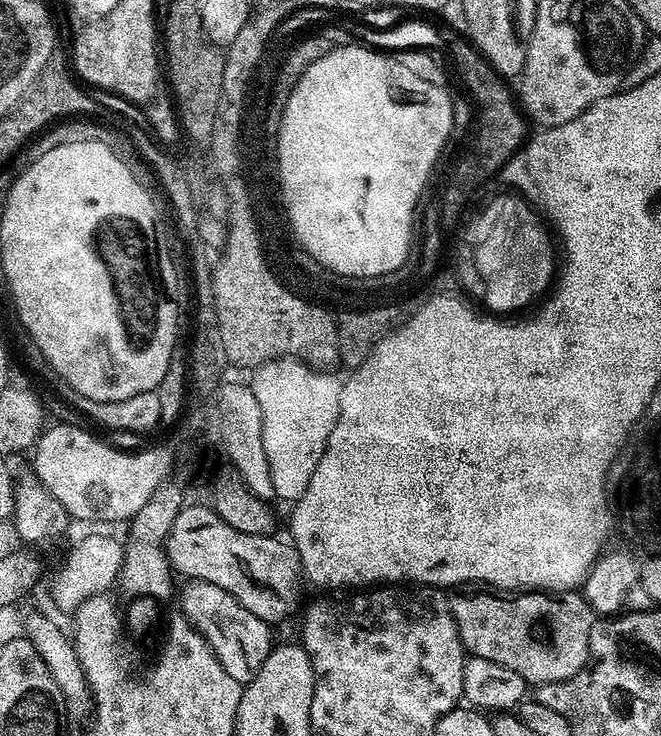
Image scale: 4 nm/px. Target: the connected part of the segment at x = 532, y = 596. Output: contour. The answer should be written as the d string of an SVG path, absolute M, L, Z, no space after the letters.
M473 582L453 587L447 597L465 653L490 658L490 662L498 662L498 666L514 670L514 674L522 677L528 686L562 682L585 671L592 647L590 630L594 611L579 591L509 590Z

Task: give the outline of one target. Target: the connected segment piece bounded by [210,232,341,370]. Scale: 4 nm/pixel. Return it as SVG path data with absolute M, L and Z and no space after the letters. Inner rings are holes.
M236 232L232 256L215 265L210 286L216 289L216 297L219 297L222 346L233 365L259 366L265 360L295 358L317 370L332 370L335 364L341 363L337 317L332 317L324 309L327 307L319 303L295 300L284 292L265 271L260 248L256 248L256 236L240 236L240 232Z

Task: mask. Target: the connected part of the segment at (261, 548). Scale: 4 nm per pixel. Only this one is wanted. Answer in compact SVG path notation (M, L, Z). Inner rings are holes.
M189 503L181 508L168 531L162 548L168 553L173 573L193 581L213 584L233 595L252 614L269 626L276 626L292 612L302 585L300 559L291 543L275 540L275 535L242 534L226 526L211 507Z

